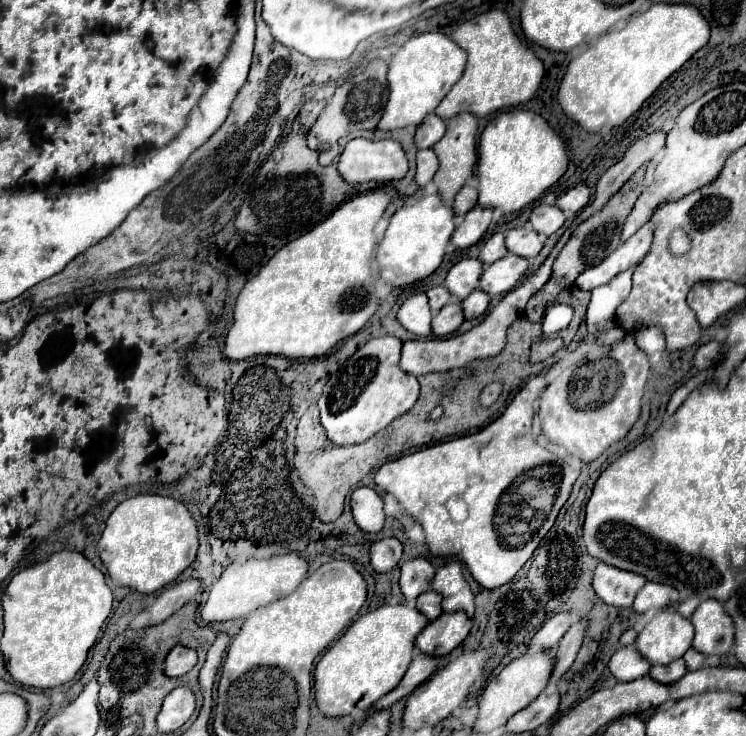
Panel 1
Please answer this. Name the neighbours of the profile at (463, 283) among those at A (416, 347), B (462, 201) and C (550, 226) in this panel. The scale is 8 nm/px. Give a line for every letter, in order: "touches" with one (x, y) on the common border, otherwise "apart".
A: apart
B: apart
C: apart

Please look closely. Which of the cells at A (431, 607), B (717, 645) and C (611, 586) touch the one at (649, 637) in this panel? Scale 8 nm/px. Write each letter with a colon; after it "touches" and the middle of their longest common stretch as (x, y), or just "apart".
A: apart
B: touches (694, 631)
C: apart

